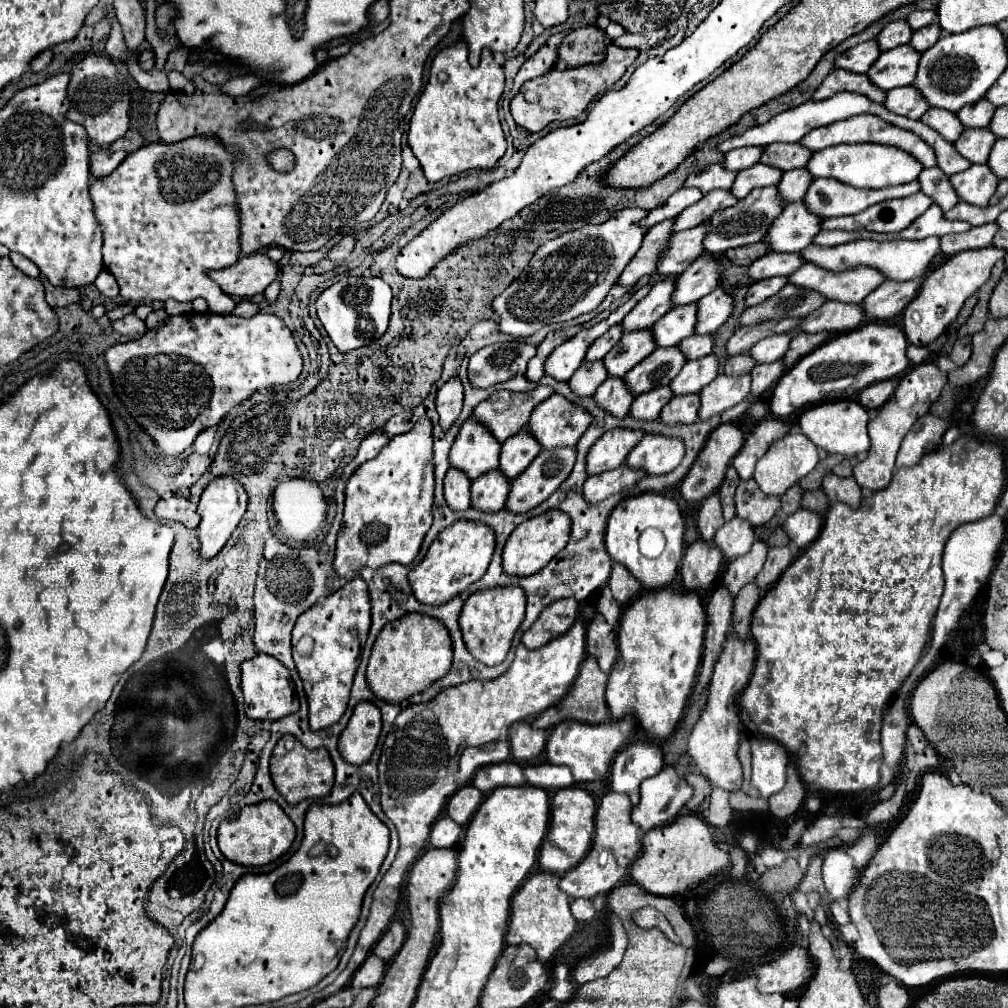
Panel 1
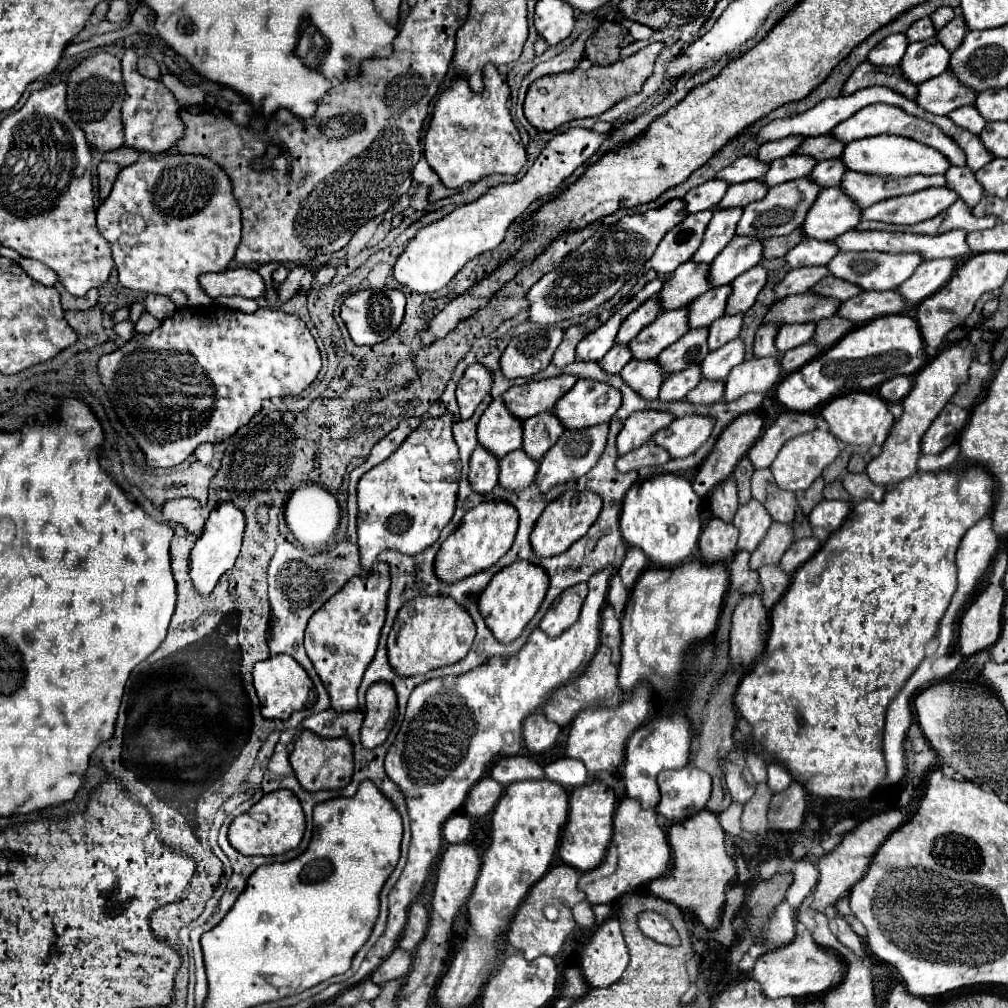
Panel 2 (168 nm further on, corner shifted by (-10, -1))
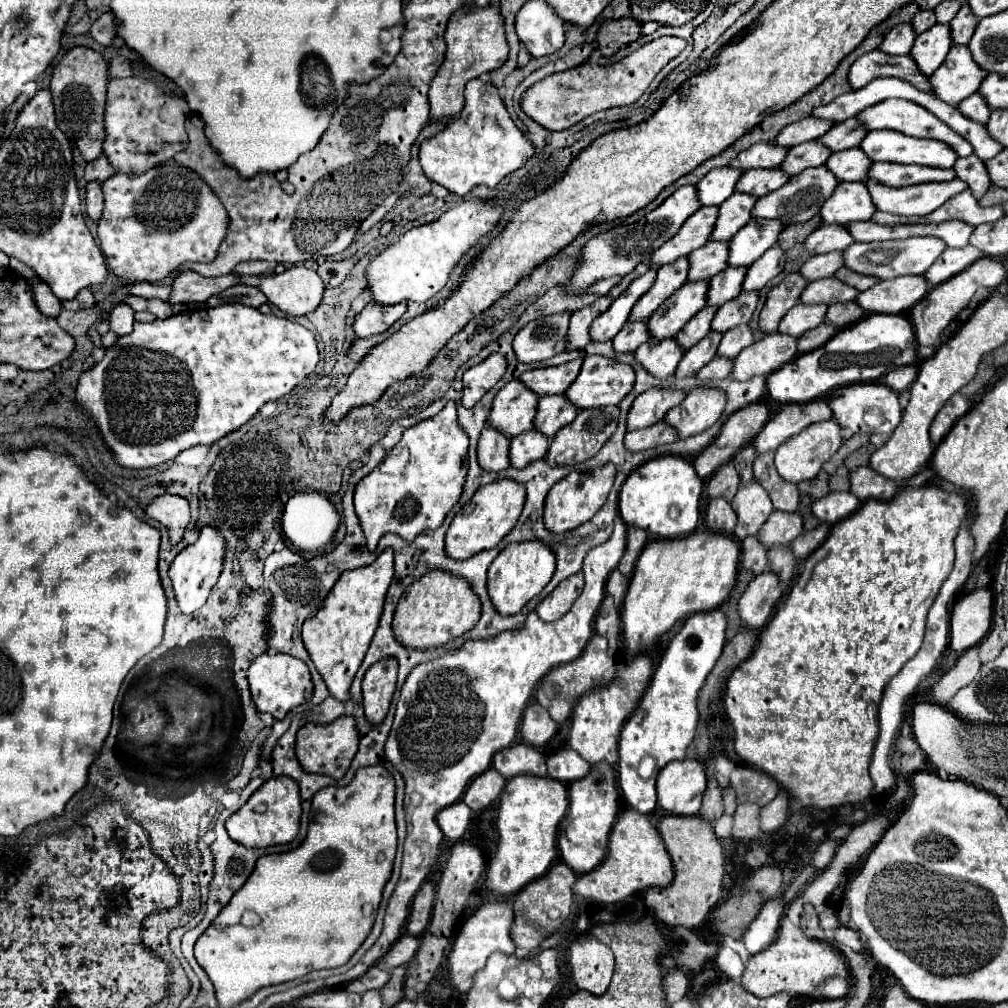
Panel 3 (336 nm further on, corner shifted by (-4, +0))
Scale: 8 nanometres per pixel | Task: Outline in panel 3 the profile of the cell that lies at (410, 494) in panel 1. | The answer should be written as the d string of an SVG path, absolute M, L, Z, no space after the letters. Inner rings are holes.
M452 400L436 416L404 430L402 440L390 452L395 457L386 457L379 465L380 470L376 468L356 484L354 506L370 552L376 550L378 540L386 532L394 532L410 542L420 532L442 526L446 514L460 500L464 490L468 444L470 438L458 424L456 402ZM404 448L408 451L402 452Z

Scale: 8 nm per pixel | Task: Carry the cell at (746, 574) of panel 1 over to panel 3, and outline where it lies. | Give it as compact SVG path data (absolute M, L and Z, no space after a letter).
M774 510L758 532L758 538L768 548L774 544L790 544L802 532L802 516L798 512Z

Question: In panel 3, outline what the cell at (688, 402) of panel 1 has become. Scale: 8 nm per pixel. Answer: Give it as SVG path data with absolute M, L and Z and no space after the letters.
M714 356L712 362L708 362L696 376L702 380L718 380L718 378L726 378L732 372L734 360L726 358L726 356Z

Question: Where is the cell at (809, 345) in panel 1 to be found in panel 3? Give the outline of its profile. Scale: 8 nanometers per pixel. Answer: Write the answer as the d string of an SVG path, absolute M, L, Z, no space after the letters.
M844 302L844 304L832 304L828 308L826 322L832 322L834 326L842 328L842 326L858 322L864 316L866 316L866 310L862 306L858 306L856 302Z

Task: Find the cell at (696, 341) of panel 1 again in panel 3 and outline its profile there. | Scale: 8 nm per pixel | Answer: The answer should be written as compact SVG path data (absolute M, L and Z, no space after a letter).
M742 292L740 296L736 296L734 300L722 304L722 308L718 308L714 320L712 320L712 328L718 332L726 332L738 324L746 324L750 322L756 306L758 306L758 292Z

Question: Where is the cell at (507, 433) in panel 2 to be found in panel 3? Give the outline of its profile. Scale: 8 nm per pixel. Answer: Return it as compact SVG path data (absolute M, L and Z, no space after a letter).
M510 380L494 398L488 424L502 428L506 436L518 436L534 426L538 396L522 380Z

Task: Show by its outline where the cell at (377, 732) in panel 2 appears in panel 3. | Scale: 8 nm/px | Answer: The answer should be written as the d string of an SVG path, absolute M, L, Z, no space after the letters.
M382 658L372 664L362 680L364 692L364 710L366 718L372 724L380 724L390 708L392 694L396 690L396 676L398 676L398 660L396 658Z

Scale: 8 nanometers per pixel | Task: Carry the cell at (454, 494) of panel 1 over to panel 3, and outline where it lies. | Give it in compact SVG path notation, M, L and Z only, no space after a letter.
M486 426L478 442L478 462L490 472L506 470L510 466L510 438L500 430Z

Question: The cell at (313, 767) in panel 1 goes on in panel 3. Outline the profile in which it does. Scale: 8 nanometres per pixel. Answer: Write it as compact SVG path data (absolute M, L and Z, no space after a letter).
M340 716L330 724L308 722L298 730L296 756L298 756L298 760L306 772L342 778L346 774L346 770L350 768L354 754L358 752L358 742L360 742L360 732L356 728L354 716Z

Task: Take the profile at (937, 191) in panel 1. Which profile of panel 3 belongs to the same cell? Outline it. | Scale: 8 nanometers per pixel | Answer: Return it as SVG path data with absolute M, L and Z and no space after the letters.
M974 154L972 156L966 156L966 158L960 158L954 164L954 170L956 170L956 176L968 184L968 188L974 194L974 198L978 198L978 200L992 186L990 176L988 176L988 170L986 170L986 164L980 158L976 158Z

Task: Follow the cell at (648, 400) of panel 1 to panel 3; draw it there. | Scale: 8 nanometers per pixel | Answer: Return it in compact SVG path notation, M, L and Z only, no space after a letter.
M710 330L700 342L696 342L686 354L684 358L680 360L678 368L676 368L676 376L694 376L704 364L708 364L714 356L716 356L716 350L718 350L718 344L722 340L722 332L716 332L716 330Z

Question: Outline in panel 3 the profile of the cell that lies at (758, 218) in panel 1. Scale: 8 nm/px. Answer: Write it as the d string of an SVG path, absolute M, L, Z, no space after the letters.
M816 166L810 170L804 170L796 176L792 176L782 188L778 188L776 192L770 192L766 196L762 196L758 200L758 204L754 206L752 216L754 218L780 218L784 220L784 224L796 224L796 222L806 222L812 216L816 216L822 208L822 204L832 196L832 192L838 186L838 178L826 168L826 166Z

